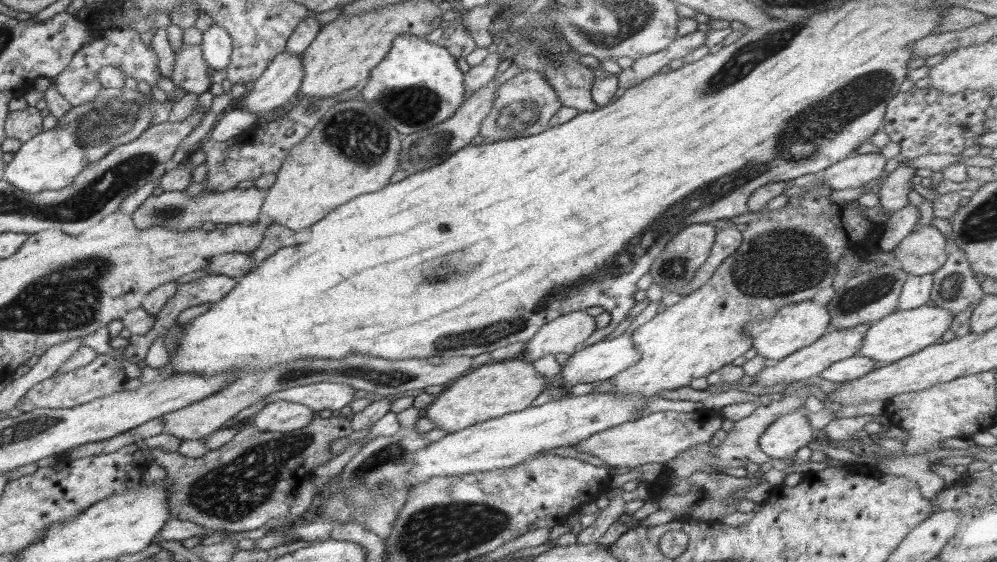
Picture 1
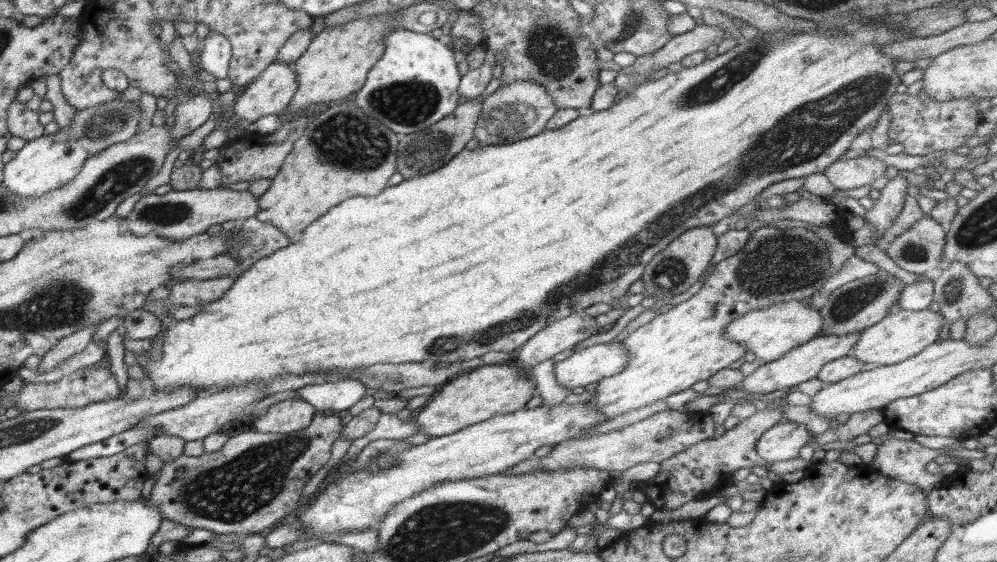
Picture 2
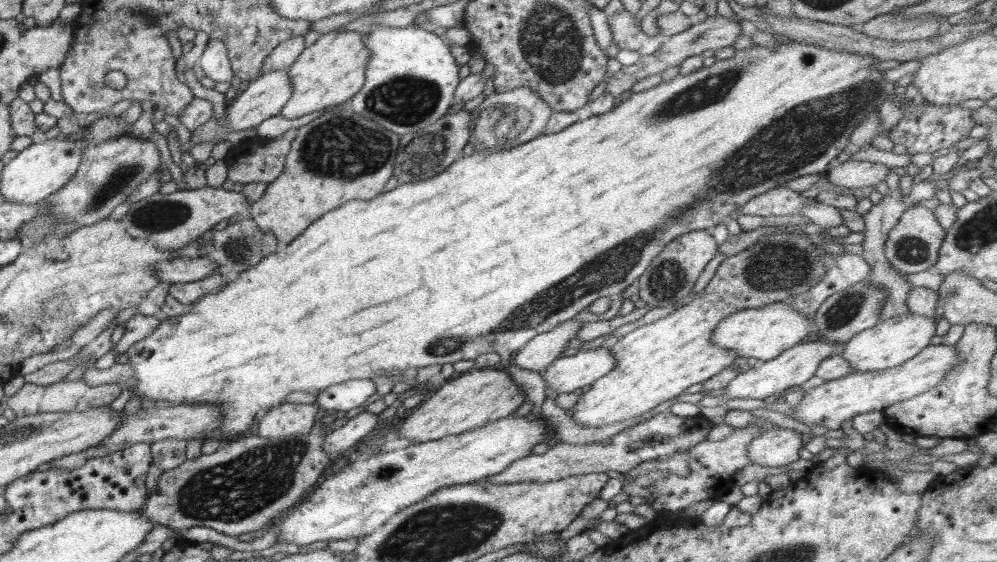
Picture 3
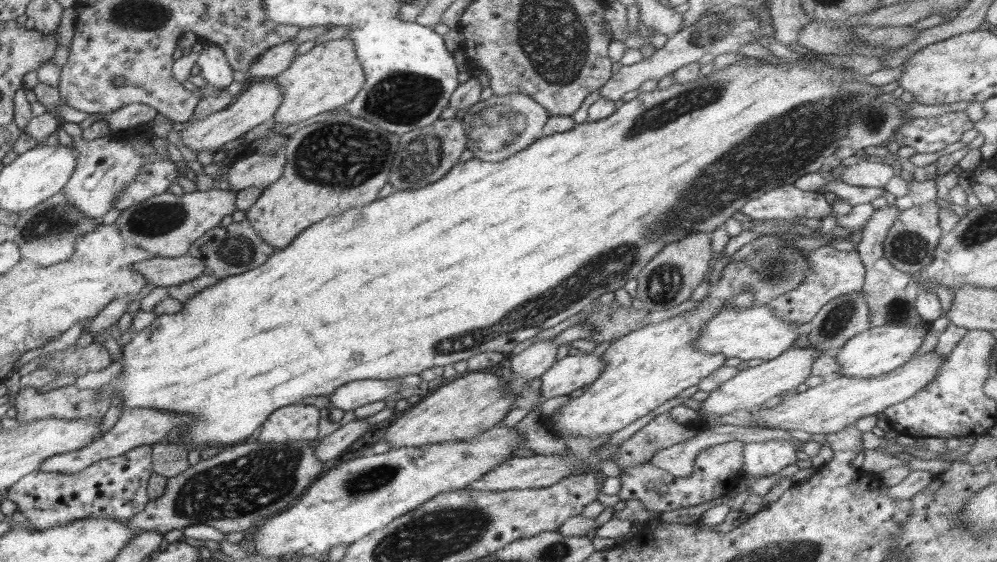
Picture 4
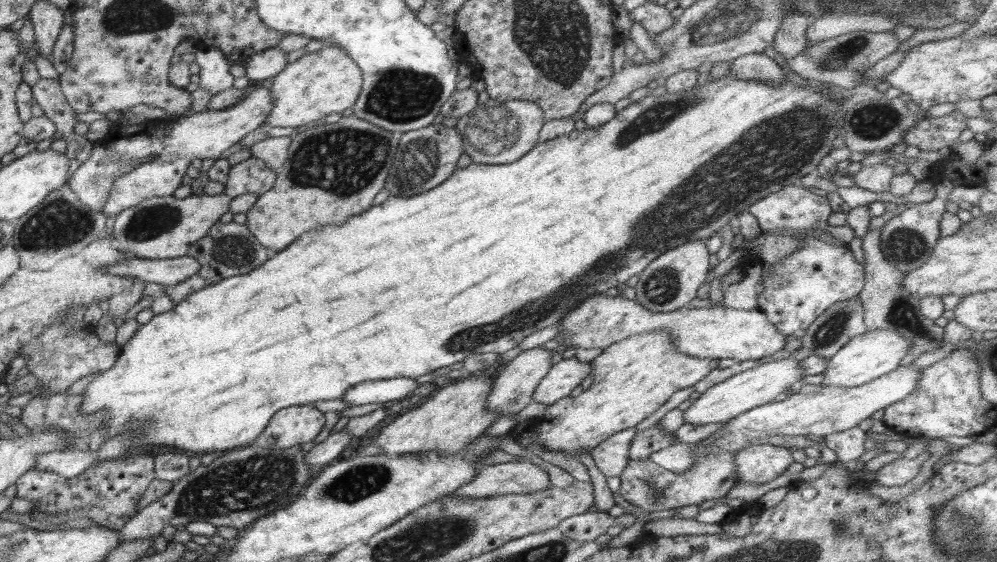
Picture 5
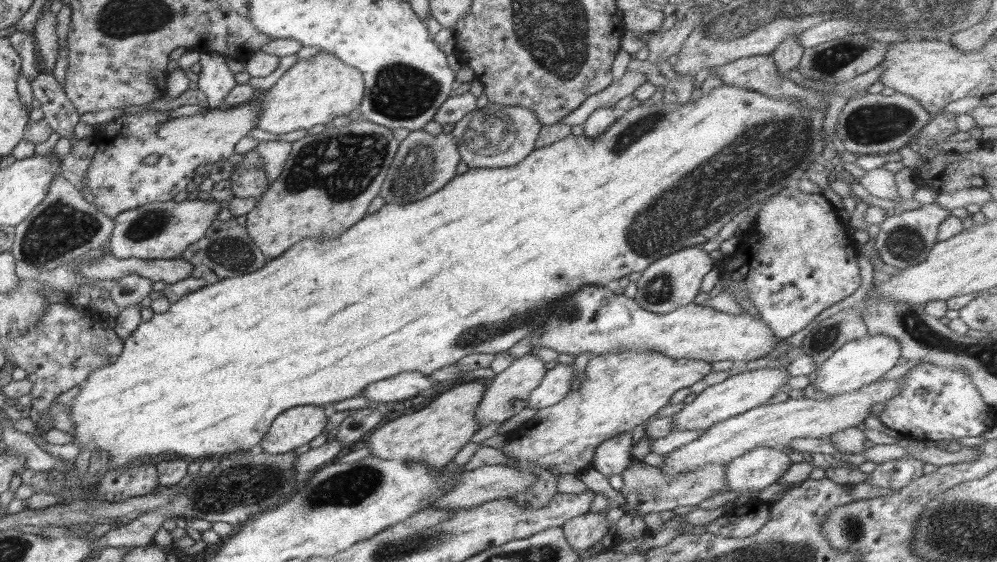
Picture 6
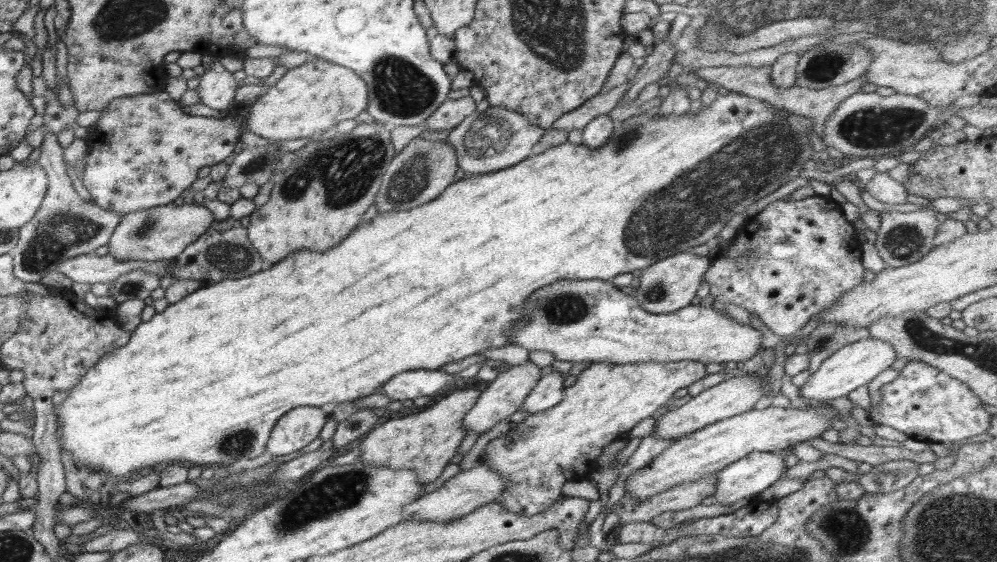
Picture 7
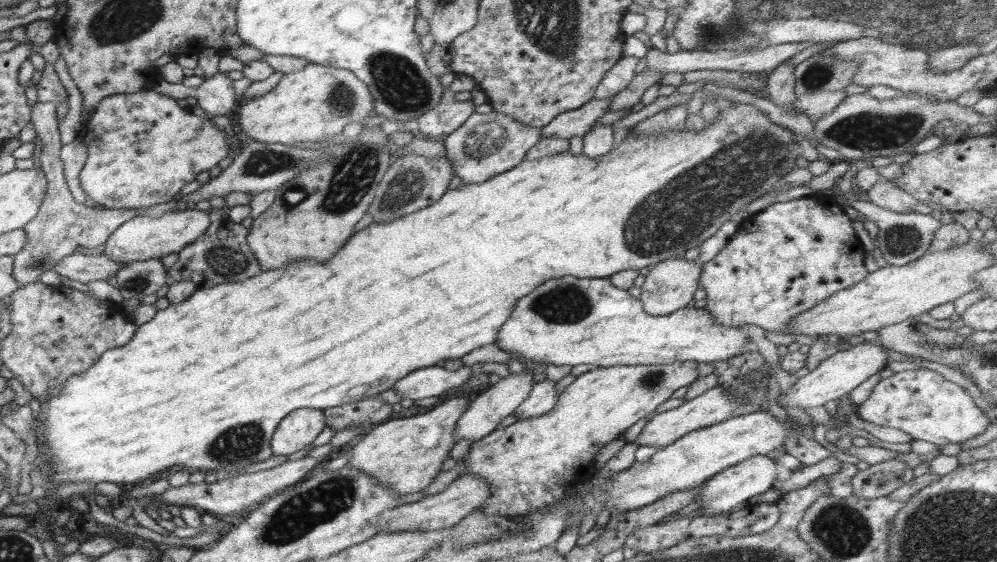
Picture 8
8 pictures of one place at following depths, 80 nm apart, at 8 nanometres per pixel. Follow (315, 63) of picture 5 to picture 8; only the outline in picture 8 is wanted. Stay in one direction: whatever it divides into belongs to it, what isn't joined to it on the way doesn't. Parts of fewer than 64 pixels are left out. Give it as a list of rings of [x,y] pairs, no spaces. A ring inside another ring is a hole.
[[[308,63],[302,70],[285,74],[280,82],[262,96],[244,100],[240,106],[239,126],[250,139],[261,143],[292,145],[296,142],[330,142],[342,138],[342,130],[350,122],[361,122],[373,110],[373,96],[369,88],[353,72]]]

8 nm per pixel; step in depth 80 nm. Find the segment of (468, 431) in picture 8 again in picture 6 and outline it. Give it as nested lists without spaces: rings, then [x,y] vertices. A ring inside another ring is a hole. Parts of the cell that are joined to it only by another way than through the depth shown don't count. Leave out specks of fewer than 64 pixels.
[[[528,353],[522,355],[518,360],[514,360],[504,372],[496,374],[490,381],[487,389],[484,391],[485,396],[481,398],[478,405],[475,417],[481,426],[486,426],[491,422],[504,422],[510,417],[518,414],[520,410],[529,406],[530,393],[538,388],[542,382],[544,374],[547,372],[544,367],[545,363],[540,360],[540,357]]]

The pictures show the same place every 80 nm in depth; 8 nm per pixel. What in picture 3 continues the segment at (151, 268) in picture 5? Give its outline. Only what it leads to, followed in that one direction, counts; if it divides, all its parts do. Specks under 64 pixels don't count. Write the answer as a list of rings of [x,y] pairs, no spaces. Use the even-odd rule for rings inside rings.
[[[177,257],[173,260],[158,262],[154,272],[160,283],[174,284],[204,279],[218,269],[218,264],[210,258]]]

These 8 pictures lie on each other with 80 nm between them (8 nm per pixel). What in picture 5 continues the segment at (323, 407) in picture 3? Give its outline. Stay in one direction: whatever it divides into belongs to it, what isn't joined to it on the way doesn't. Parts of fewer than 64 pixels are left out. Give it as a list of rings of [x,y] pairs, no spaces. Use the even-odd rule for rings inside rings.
[[[404,377],[364,381],[347,388],[341,399],[349,407],[377,402],[390,405],[394,400],[404,399],[408,392],[412,392],[419,385],[416,379]]]

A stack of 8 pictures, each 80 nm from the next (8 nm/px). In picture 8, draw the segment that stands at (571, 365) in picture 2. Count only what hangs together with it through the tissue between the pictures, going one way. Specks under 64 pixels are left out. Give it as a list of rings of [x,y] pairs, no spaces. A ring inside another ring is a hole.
[[[547,378],[534,383],[526,400],[515,410],[514,415],[518,415],[518,420],[542,416],[545,412],[552,410],[560,395],[555,383]]]

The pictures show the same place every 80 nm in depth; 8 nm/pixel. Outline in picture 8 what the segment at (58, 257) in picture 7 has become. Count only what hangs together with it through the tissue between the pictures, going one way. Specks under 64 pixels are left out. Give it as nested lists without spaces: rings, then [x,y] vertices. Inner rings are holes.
[[[38,101],[33,106],[31,123],[34,124],[34,130],[42,141],[39,158],[41,170],[47,178],[47,191],[37,215],[28,224],[25,224],[23,229],[26,233],[26,246],[13,258],[12,278],[18,282],[19,286],[39,282],[43,272],[56,269],[56,265],[60,261],[75,254],[78,248],[86,250],[104,245],[123,222],[136,215],[159,217],[162,216],[162,213],[175,209],[176,200],[138,210],[128,208],[99,210],[92,203],[79,203],[68,188],[63,162],[60,158],[62,145],[60,144],[59,123],[56,117],[56,103]]]

